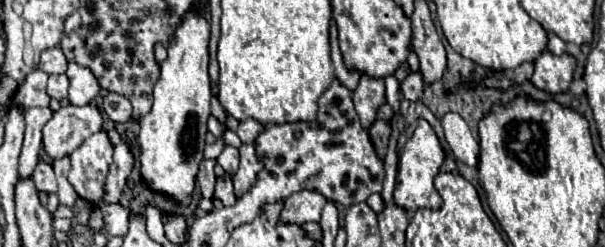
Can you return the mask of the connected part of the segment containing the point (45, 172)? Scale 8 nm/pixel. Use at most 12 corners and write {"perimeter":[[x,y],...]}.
{"perimeter":[[40,162],[34,170],[38,192],[54,194],[56,178],[50,164]]}

